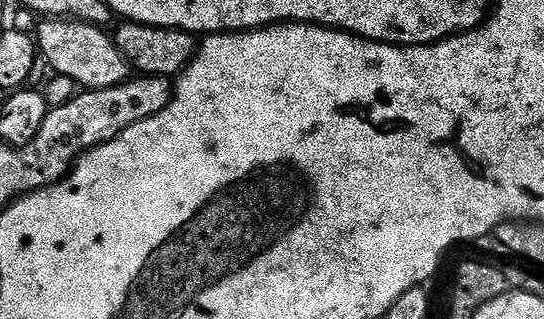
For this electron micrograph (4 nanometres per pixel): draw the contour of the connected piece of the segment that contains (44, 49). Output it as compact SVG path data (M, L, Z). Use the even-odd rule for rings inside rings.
M45 18L35 29L40 57L49 61L53 74L67 76L86 91L114 88L131 78L131 67L122 56L116 41L104 29L67 18Z

